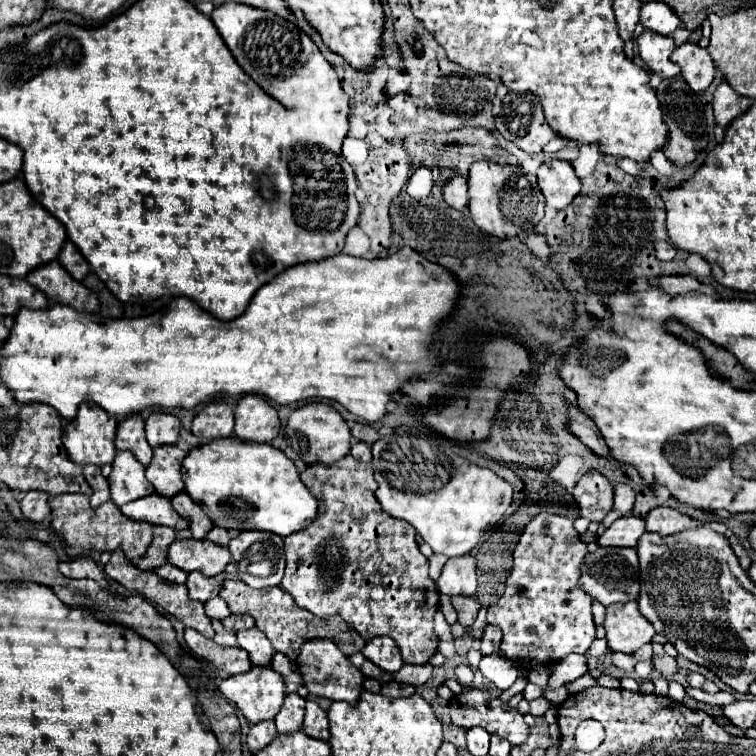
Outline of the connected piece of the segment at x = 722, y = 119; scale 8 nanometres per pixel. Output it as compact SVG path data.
M723 80L723 82L717 86L715 94L713 94L715 120L725 128L733 118L737 118L739 114L743 114L751 104L753 104L751 98L739 96L739 94L727 84L727 80Z

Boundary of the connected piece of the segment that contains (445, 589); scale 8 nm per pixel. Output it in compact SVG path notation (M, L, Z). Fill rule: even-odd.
M467 554L447 560L437 580L437 590L439 594L447 594L447 596L473 596L477 590L475 558Z

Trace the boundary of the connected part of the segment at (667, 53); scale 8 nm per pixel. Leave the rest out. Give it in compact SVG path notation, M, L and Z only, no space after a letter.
M643 30L643 34L637 38L639 54L645 60L645 64L657 72L661 78L671 78L679 74L679 64L671 60L671 54L675 50L675 42L671 36L663 36L651 30Z

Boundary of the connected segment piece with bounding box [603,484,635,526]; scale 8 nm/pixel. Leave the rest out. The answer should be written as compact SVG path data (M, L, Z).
M617 484L615 486L615 504L613 504L613 510L607 514L603 524L611 526L613 520L629 514L633 504L635 504L635 490L631 486L627 486L627 484Z

